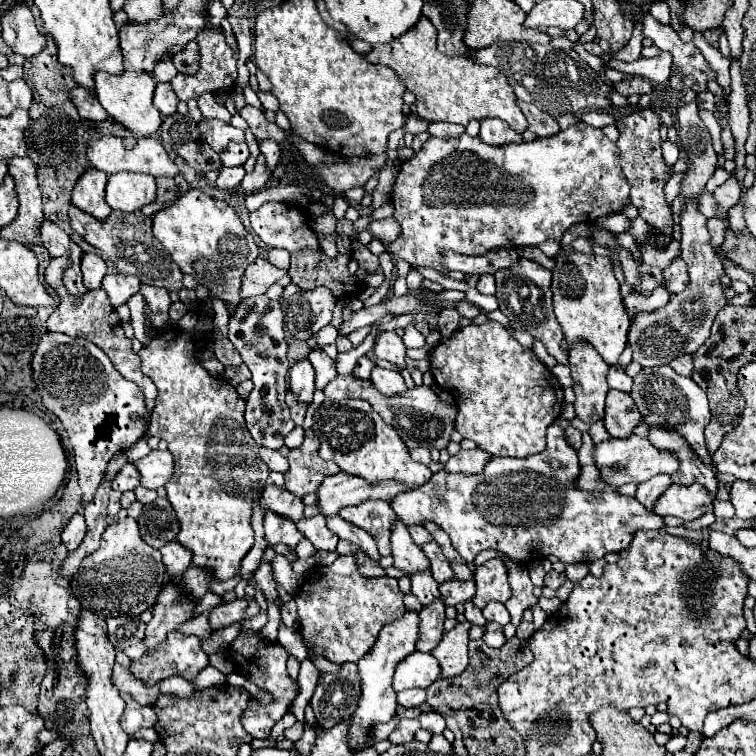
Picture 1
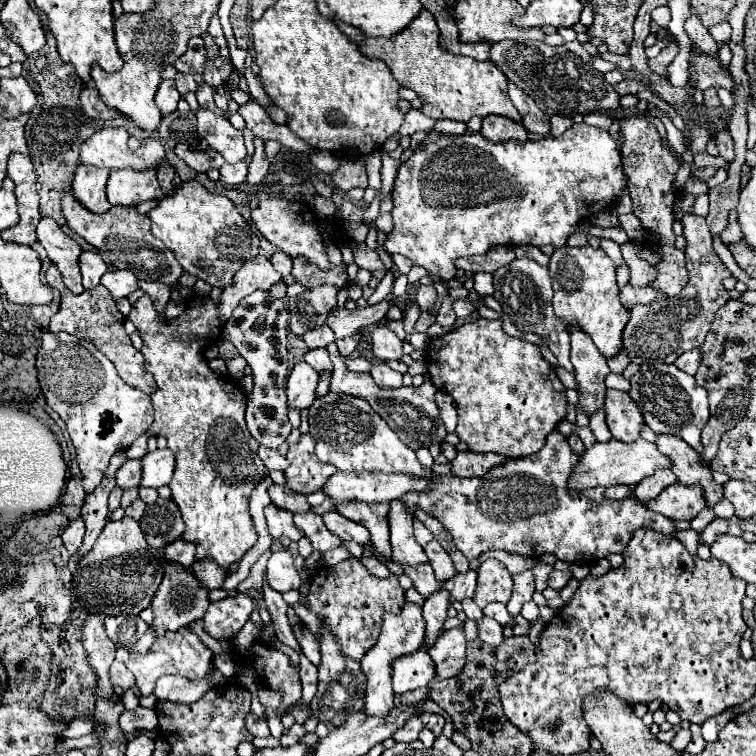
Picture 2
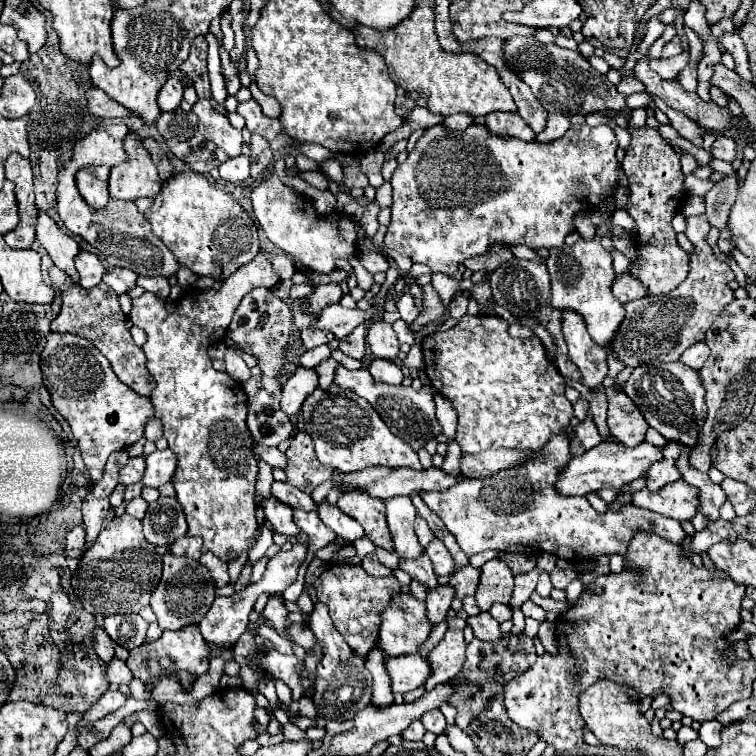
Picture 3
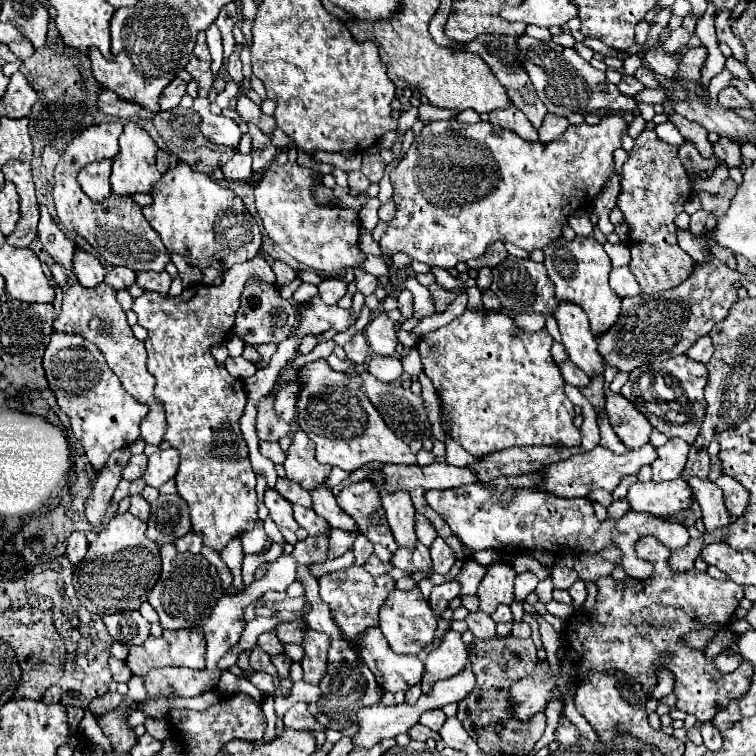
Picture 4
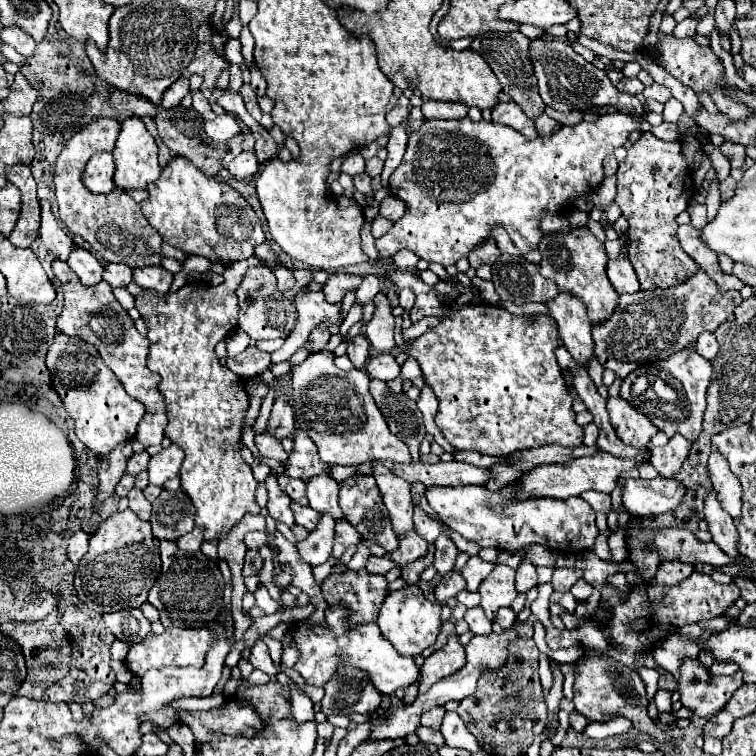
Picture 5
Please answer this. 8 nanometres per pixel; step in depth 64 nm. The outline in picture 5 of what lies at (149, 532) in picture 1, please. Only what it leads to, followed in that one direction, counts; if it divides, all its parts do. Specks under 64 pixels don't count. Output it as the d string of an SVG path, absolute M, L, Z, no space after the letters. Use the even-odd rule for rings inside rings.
M162 490L158 500L152 502L150 524L152 524L152 536L154 538L158 538L158 540L178 540L180 536L188 534L194 528L194 506L182 490L178 490L178 492Z

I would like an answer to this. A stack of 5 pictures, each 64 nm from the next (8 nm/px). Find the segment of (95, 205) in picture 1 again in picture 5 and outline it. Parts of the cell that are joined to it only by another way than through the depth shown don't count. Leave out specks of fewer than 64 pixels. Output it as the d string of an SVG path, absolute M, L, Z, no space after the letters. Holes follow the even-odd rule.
M102 152L88 160L82 172L82 182L92 194L108 194L114 190L112 174L114 174L114 158L112 154Z

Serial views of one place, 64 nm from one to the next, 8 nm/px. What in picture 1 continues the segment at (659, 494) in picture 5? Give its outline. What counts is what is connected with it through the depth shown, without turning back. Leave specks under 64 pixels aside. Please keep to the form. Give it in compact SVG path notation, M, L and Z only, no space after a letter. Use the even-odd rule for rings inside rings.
M672 484L656 500L654 512L658 516L676 516L680 520L696 520L696 518L702 518L704 514L714 512L712 502L714 502L712 496L700 484L690 484L690 486Z

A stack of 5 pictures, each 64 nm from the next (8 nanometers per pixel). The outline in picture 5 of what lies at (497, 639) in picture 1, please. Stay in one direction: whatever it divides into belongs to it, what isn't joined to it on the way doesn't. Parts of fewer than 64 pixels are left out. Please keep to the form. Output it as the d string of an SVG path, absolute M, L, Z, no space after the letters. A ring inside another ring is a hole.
M480 606L470 608L466 612L464 620L468 622L472 634L490 634L492 632L492 622L486 618L486 614L484 614L484 610Z

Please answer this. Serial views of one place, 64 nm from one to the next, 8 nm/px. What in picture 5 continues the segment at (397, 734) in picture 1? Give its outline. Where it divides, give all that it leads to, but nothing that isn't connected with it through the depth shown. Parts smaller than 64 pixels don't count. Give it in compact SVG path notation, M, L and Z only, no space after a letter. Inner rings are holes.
M420 726L420 730L416 730L416 736L420 738L422 744L436 744L436 746L444 744L444 738L442 738L440 730L432 730L432 728Z

